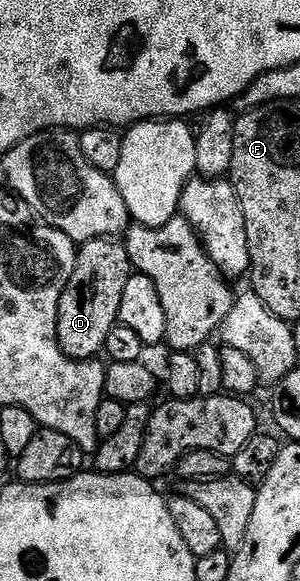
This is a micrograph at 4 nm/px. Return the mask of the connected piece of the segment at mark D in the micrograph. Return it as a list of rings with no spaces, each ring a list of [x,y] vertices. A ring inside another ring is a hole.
[[[95,238],[79,247],[74,276],[70,276],[70,284],[58,304],[56,339],[67,358],[86,362],[104,354],[106,336],[110,336],[110,328],[120,320],[122,291],[133,273],[128,247],[123,241]]]

